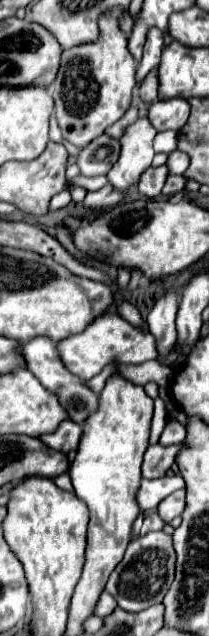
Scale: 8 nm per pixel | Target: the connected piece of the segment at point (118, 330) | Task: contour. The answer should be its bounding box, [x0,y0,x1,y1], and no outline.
[57,312,157,380]

